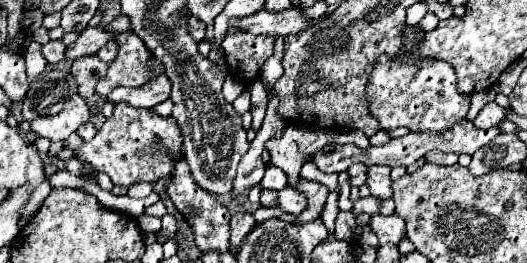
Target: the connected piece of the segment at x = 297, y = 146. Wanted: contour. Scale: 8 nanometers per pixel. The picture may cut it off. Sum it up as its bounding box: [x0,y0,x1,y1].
[265,125,369,187]

